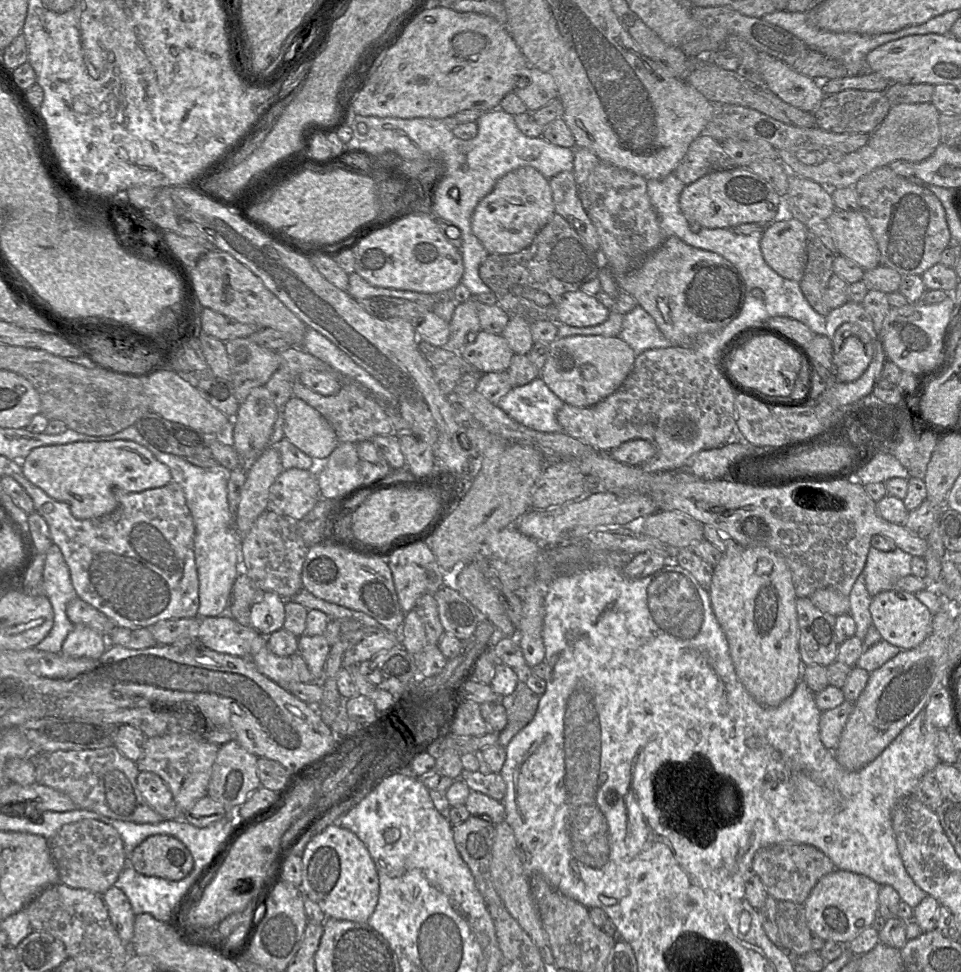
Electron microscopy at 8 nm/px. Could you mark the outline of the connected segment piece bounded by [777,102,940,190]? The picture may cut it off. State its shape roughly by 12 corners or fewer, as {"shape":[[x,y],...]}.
{"shape":[[931,102],[893,105],[868,143],[837,163],[792,174],[828,190],[854,187],[895,160],[919,163],[940,144]]}

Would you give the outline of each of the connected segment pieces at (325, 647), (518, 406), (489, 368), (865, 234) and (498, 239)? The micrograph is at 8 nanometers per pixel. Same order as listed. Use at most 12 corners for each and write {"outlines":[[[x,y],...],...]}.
{"outlines":[[[302,635],[297,652],[314,682],[323,676],[330,645],[324,635]],[[539,376],[497,406],[539,432],[562,432],[564,402]],[[479,331],[461,350],[481,373],[506,371],[514,356],[501,334]],[[863,214],[826,220],[837,252],[864,270],[880,252]],[[524,166],[477,204],[489,254],[527,248],[555,213],[549,179]]]}

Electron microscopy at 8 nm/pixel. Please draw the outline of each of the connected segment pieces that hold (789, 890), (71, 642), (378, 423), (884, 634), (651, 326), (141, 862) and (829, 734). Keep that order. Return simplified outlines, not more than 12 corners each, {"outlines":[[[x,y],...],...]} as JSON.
{"outlines":[[[772,844],[752,861],[777,901],[804,904],[836,869],[808,844]],[[77,624],[60,653],[98,659],[108,647],[106,637]],[[296,380],[339,443],[394,433],[381,405],[355,386],[324,396]],[[897,588],[872,597],[872,624],[901,650],[931,633],[933,614]],[[639,305],[624,314],[618,337],[636,355],[673,346]],[[170,835],[145,839],[130,863],[170,881],[193,869],[190,851]],[[844,701],[821,713],[819,734],[826,748],[836,749],[853,708]]]}

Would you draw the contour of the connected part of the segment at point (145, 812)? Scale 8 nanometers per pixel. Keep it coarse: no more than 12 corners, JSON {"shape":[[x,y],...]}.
{"shape":[[114,745],[41,752],[36,782],[111,819],[165,820]]}

